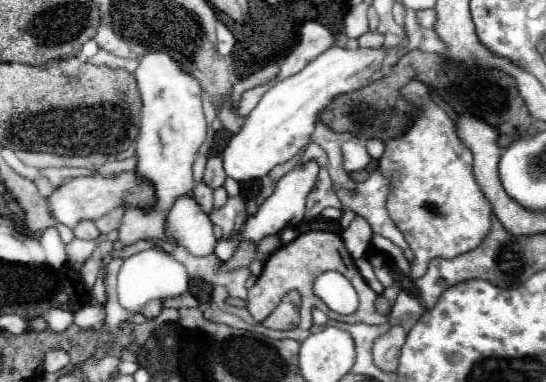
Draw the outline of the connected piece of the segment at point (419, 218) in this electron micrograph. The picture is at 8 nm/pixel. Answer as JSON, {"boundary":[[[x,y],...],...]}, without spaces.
{"boundary":[[[412,80],[408,86],[402,88],[402,96],[418,106],[424,106],[424,110],[418,114],[414,126],[402,138],[386,144],[386,152],[380,158],[378,170],[392,186],[386,204],[390,218],[400,228],[410,250],[414,252],[414,262],[410,264],[410,272],[406,274],[406,278],[416,280],[426,272],[428,262],[432,258],[450,260],[478,248],[486,240],[486,234],[490,234],[492,230],[492,206],[474,178],[474,170],[472,170],[474,156],[470,154],[470,148],[458,138],[454,120],[450,120],[450,116],[430,98],[428,88],[422,82]]]}

